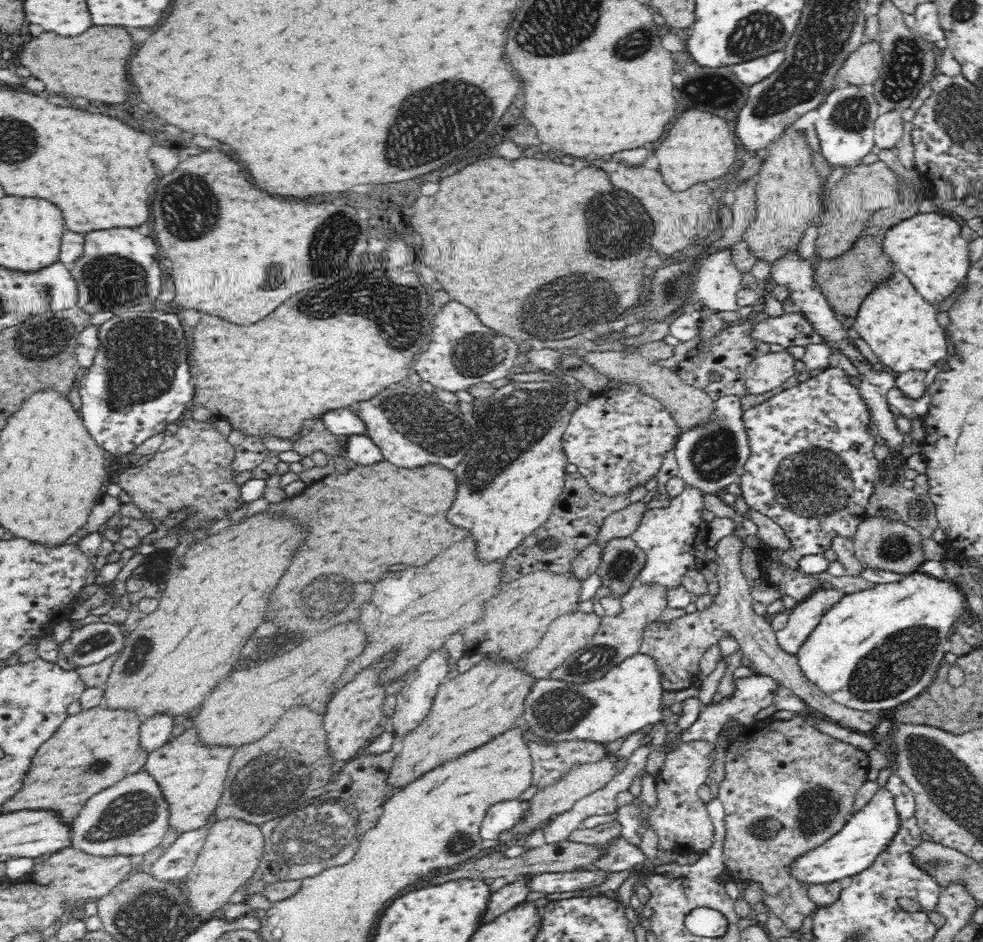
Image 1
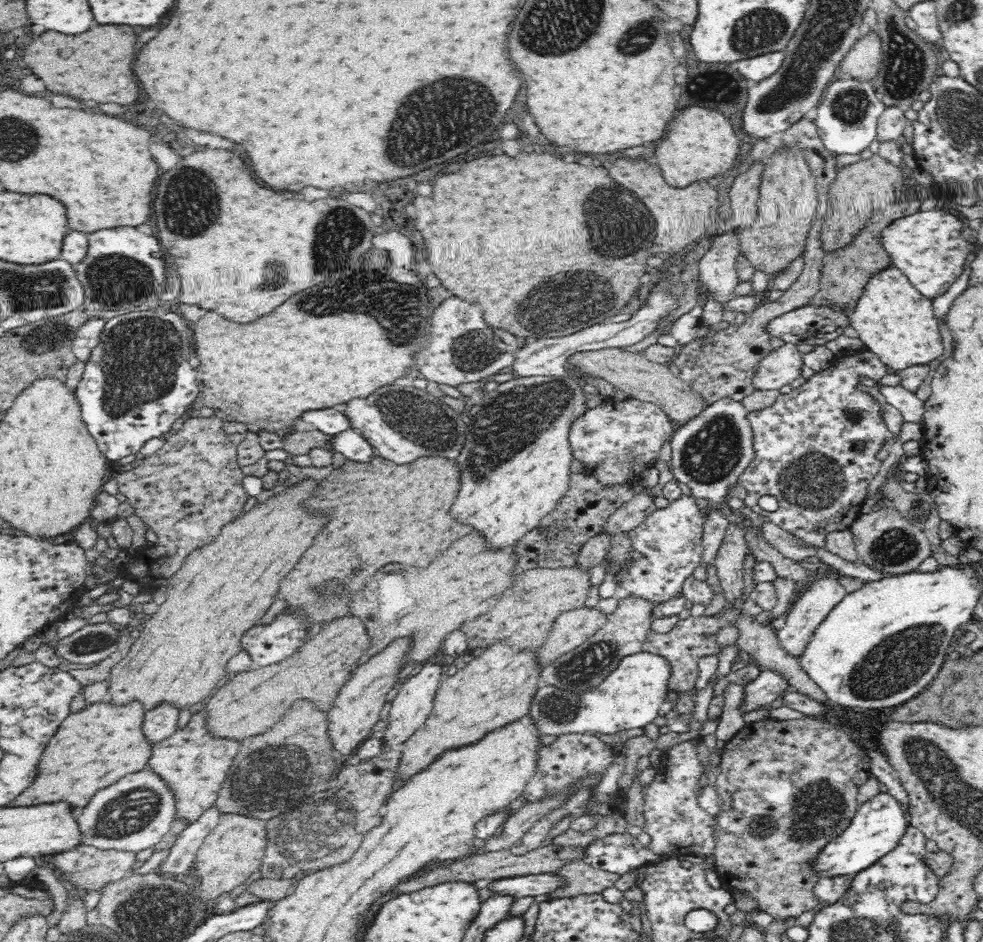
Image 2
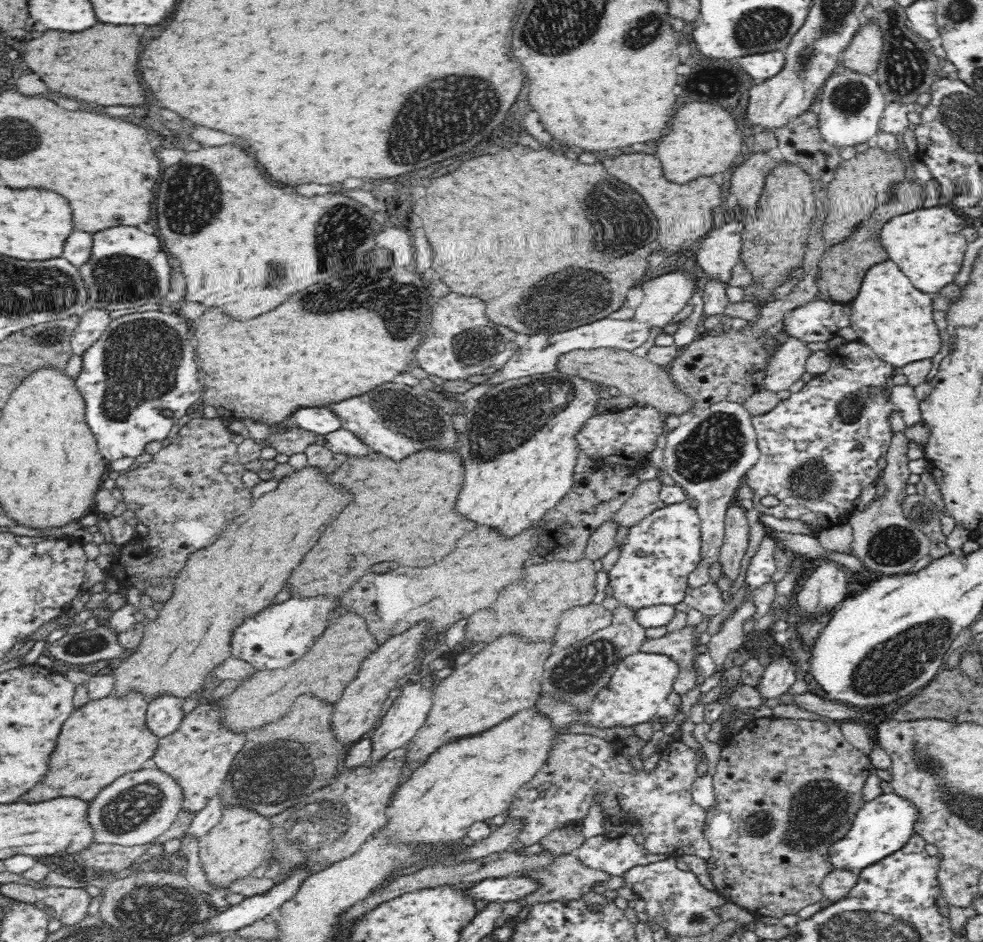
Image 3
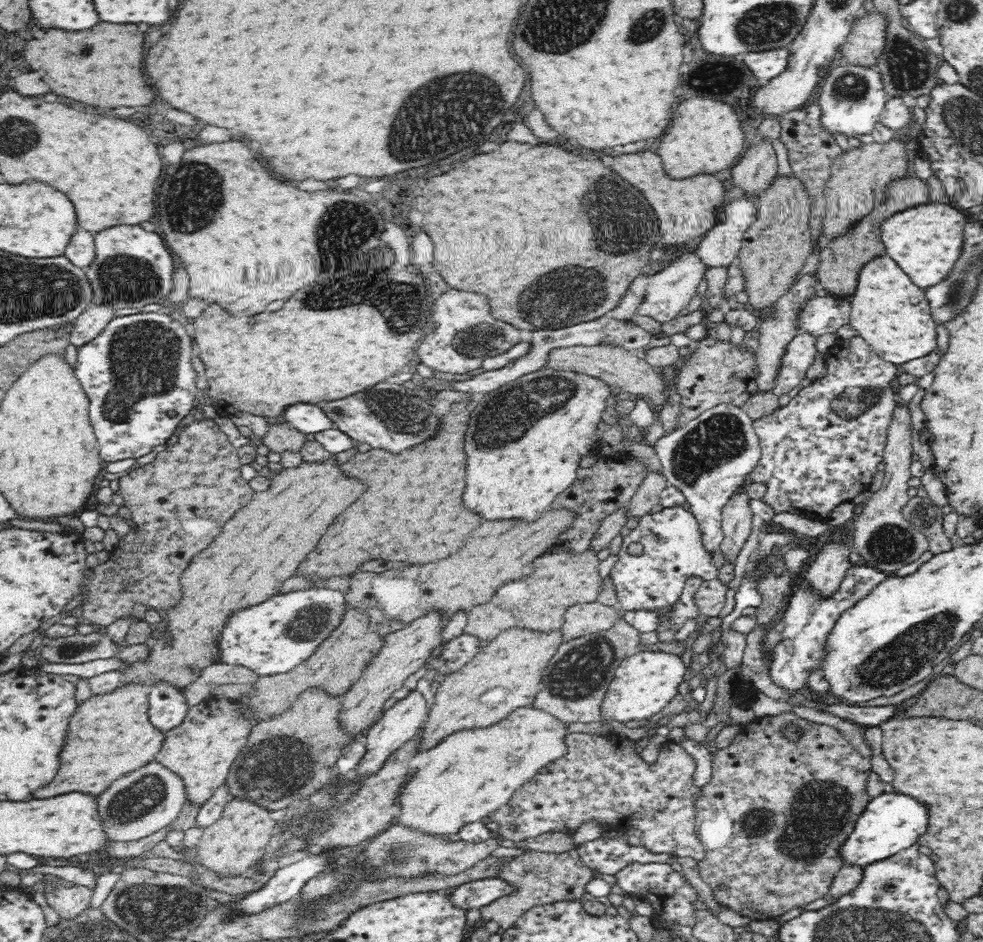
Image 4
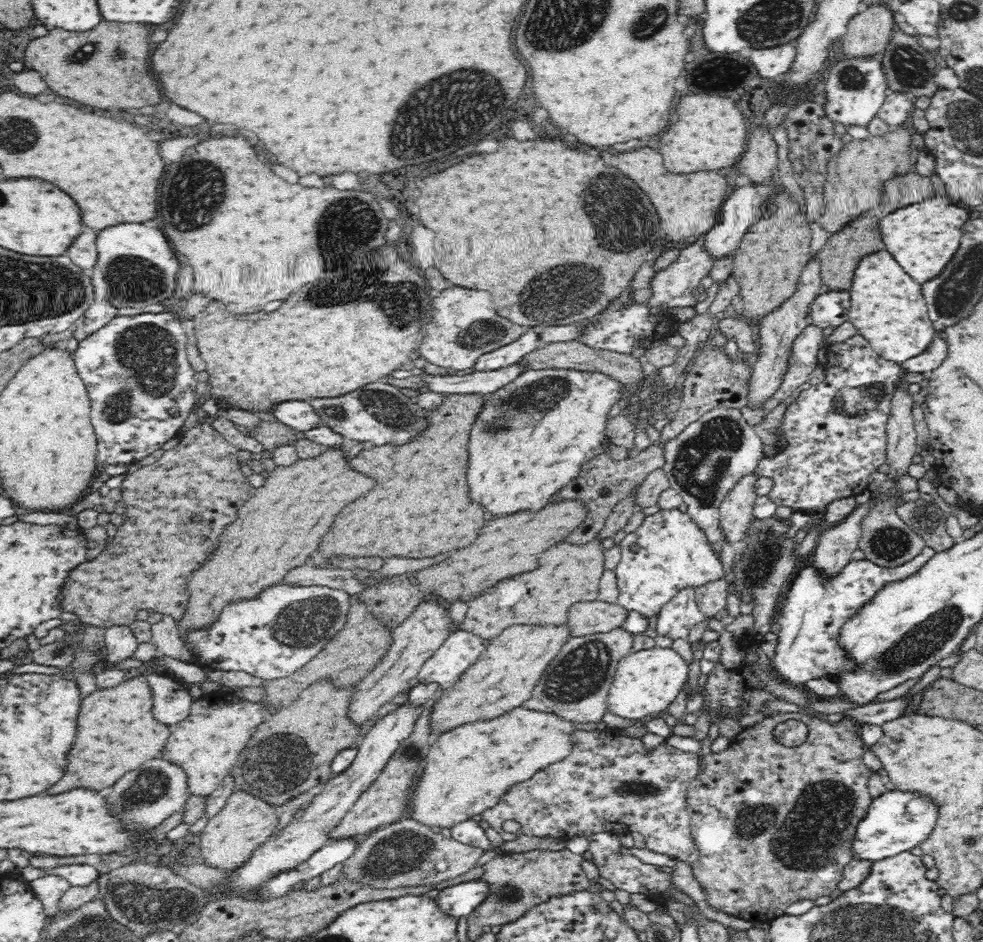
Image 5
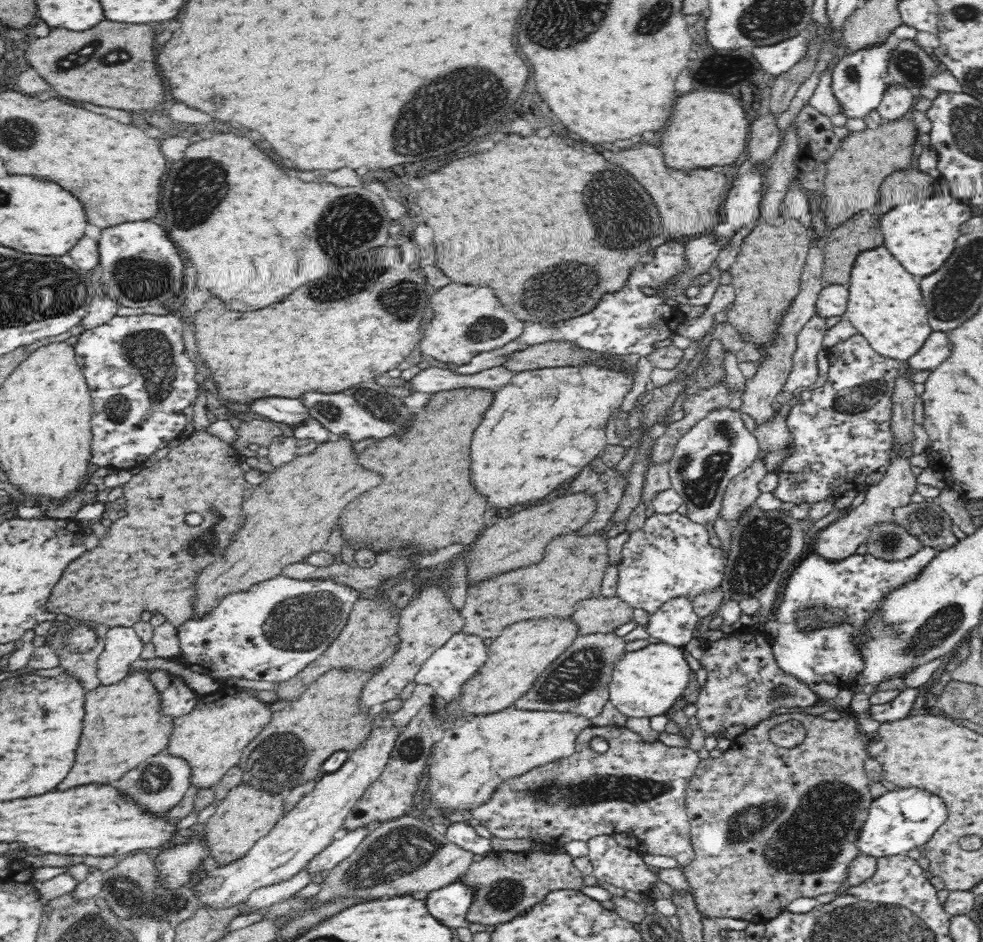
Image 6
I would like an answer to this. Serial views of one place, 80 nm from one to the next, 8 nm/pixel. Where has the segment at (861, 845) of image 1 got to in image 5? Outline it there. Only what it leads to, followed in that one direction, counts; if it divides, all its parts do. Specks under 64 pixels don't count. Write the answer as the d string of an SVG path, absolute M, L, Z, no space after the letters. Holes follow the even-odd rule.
M900 790L885 792L873 798L865 817L860 819L858 826L856 826L856 834L854 835L854 840L852 840L852 844L850 844L852 860L856 859L856 861L869 861L870 863L874 863L918 847L930 836L930 831L934 828L936 819L937 806L935 806L931 800L927 800L927 798L919 796L919 794L902 792Z

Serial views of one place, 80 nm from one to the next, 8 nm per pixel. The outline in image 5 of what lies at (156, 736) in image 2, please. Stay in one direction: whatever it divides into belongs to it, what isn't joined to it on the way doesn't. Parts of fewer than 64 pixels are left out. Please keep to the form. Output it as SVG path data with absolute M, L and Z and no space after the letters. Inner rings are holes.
M159 671L146 676L145 679L152 690L152 716L156 718L156 722L172 726L188 718L193 702L185 684L171 681L165 673Z

